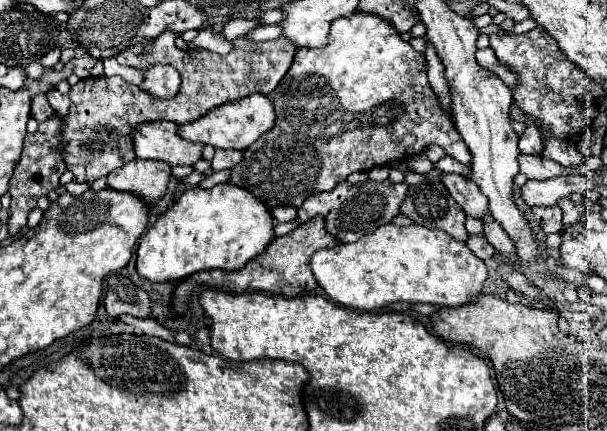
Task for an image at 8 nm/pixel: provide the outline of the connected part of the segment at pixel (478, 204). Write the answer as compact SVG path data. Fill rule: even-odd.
M444 174L442 182L448 188L450 196L464 208L468 216L480 220L488 212L488 198L480 192L480 188L470 178L458 174Z

